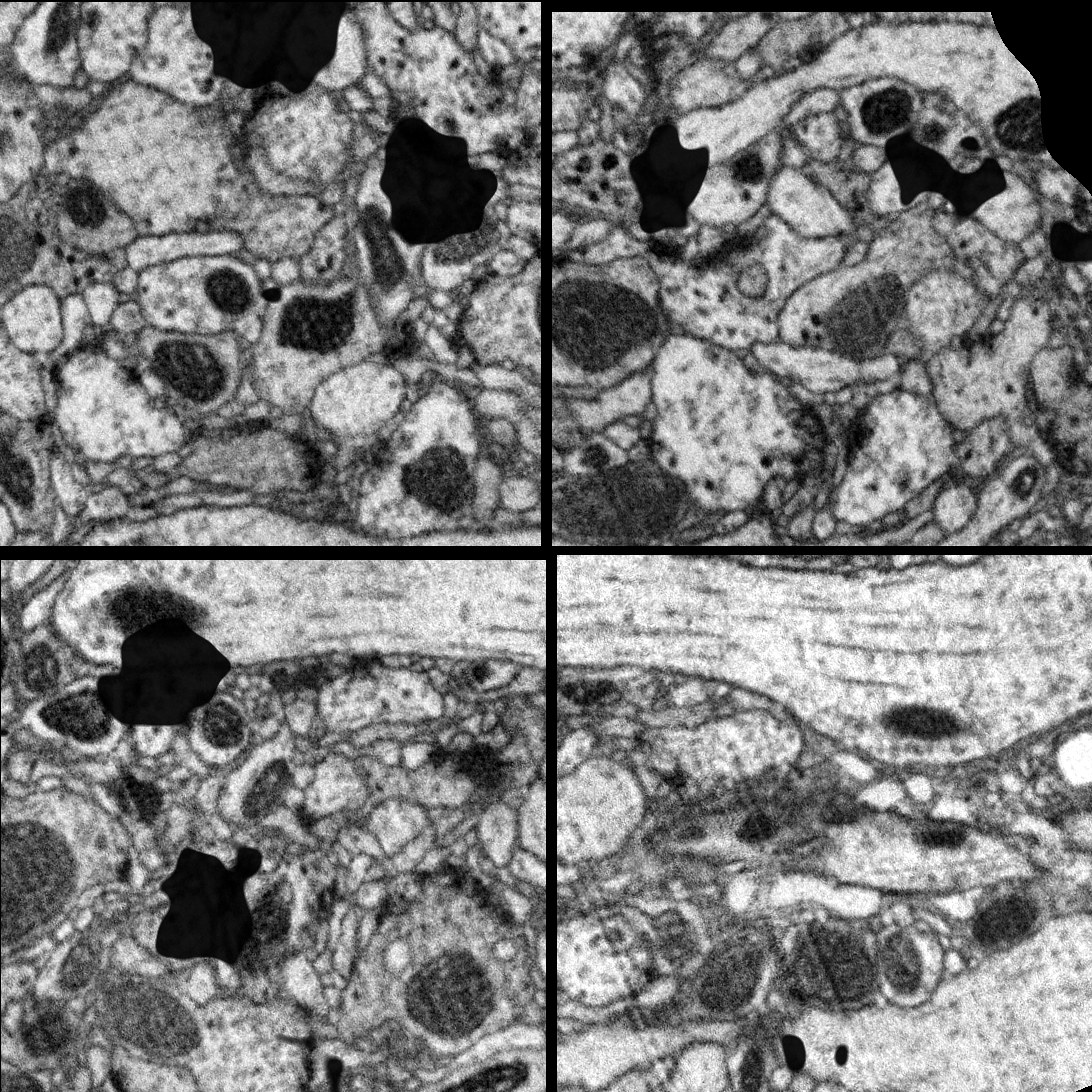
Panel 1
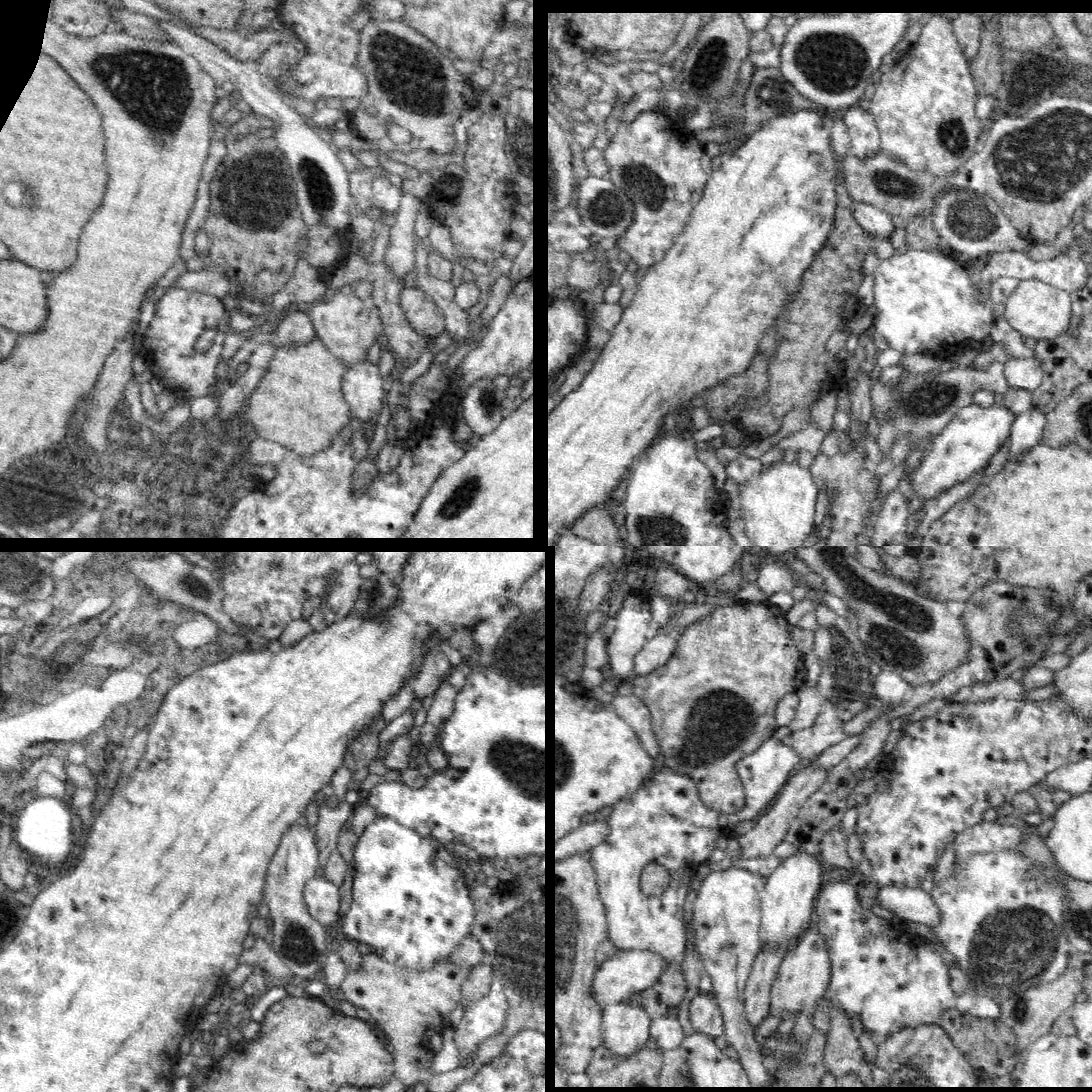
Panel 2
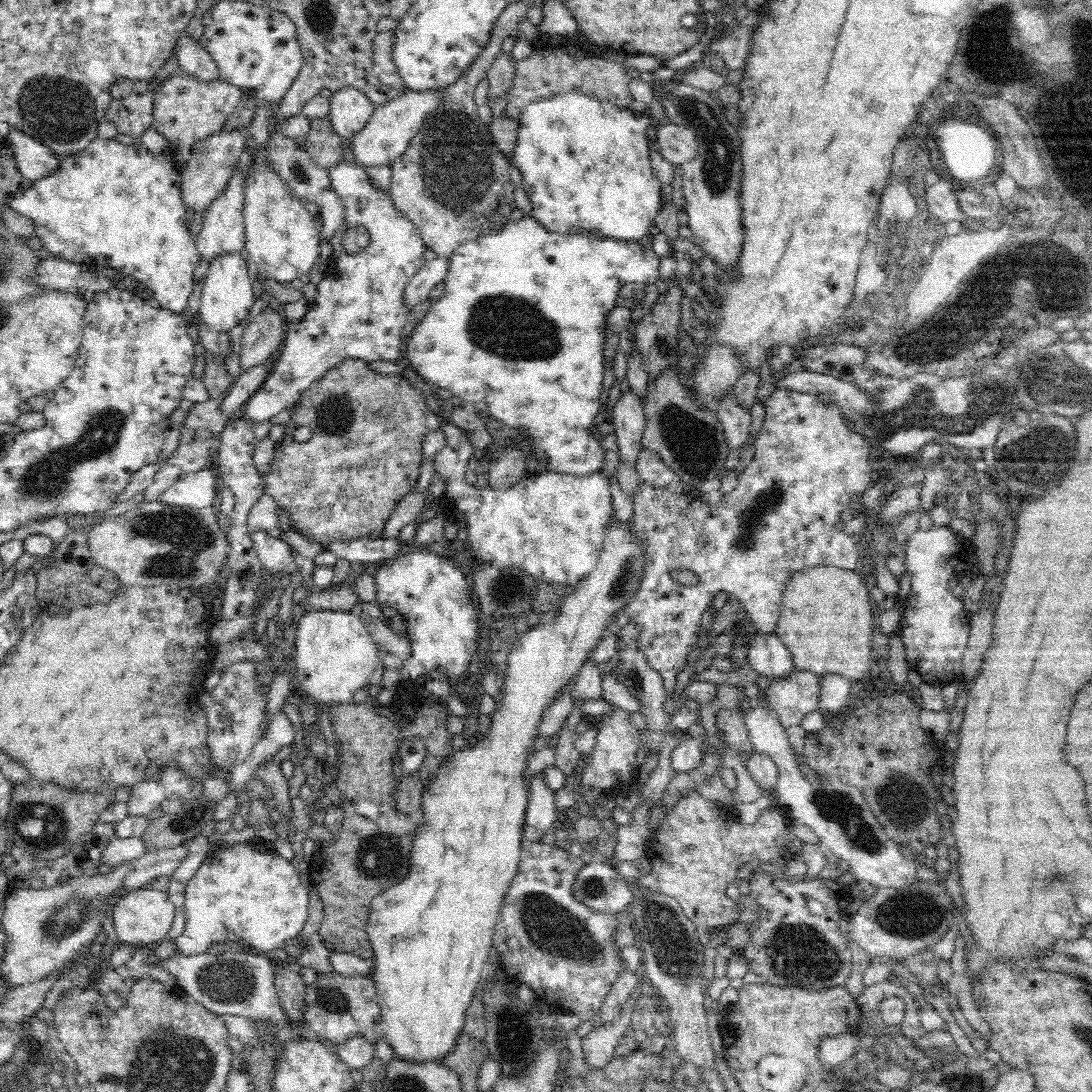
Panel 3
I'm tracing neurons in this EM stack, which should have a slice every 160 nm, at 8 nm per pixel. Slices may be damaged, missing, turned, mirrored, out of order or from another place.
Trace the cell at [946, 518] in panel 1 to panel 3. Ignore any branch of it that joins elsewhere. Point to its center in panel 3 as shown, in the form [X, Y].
[676, 143]

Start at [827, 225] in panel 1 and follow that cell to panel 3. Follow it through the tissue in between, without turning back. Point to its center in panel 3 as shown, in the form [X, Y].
[388, 134]

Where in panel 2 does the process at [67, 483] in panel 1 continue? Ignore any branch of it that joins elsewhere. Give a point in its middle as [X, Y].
[879, 223]

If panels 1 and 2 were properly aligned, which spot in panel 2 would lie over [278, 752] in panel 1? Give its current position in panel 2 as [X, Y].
[567, 228]

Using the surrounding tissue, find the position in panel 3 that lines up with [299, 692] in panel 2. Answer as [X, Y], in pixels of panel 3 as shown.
[746, 346]

